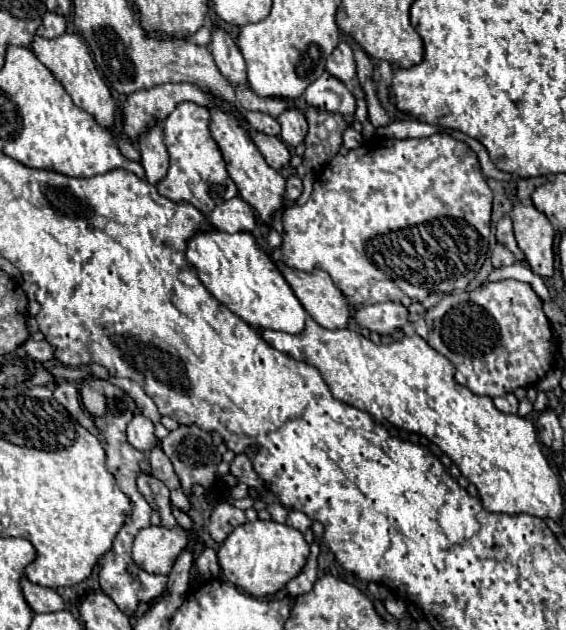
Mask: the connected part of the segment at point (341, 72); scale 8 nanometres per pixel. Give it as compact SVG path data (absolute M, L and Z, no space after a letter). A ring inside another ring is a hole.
M342 40L334 48L330 58L326 60L326 72L344 84L348 84L352 78L356 78L356 62L354 62L354 54L352 54L352 48L348 46L348 42Z

